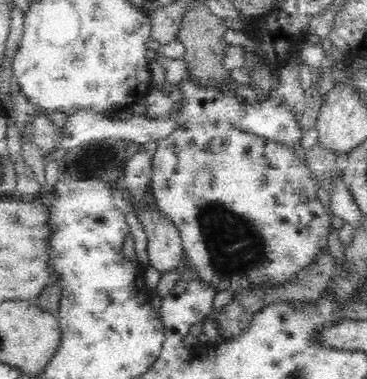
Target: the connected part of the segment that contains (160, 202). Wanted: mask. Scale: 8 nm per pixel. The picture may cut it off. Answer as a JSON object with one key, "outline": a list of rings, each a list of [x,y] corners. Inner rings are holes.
{"outline":[[[190,116],[188,120],[182,121],[176,128],[172,128],[172,132],[168,132],[168,136],[160,139],[151,162],[151,169],[151,182],[148,184],[149,198],[156,202],[160,211],[168,214],[180,230],[183,250],[186,251],[186,257],[190,258],[193,266],[197,268],[200,280],[212,283],[218,291],[231,289],[238,292],[263,281],[282,283],[294,277],[304,266],[308,266],[317,252],[327,246],[331,220],[316,197],[316,187],[312,184],[310,168],[294,153],[291,145],[236,127],[230,117],[212,121],[200,116]]]}

